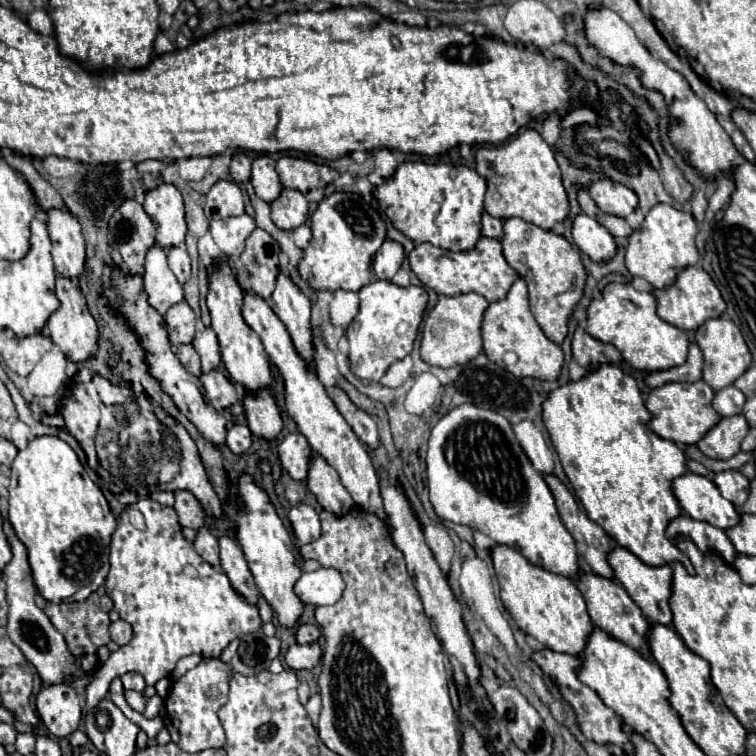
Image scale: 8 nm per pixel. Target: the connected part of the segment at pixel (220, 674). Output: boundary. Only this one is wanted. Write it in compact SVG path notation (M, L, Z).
M202 660L196 668L188 670L182 678L172 684L170 694L164 704L168 716L176 730L180 732L178 746L184 752L202 752L206 748L222 748L224 746L224 728L218 720L218 710L228 702L228 684L230 684L230 666L220 660Z

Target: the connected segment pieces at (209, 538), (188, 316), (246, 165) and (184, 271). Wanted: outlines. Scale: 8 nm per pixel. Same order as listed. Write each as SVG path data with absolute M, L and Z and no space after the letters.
M200 528L198 536L194 540L194 548L196 552L214 568L220 568L220 548L218 548L218 540L210 534L208 528Z
M182 300L178 304L174 304L166 316L164 316L166 324L168 324L168 336L172 344L192 344L194 334L196 334L196 316L192 312L192 308Z
M234 154L232 162L230 162L230 176L234 182L248 182L250 180L250 158L246 154Z
M176 246L168 250L168 266L178 278L180 284L186 284L190 278L190 256L184 246Z

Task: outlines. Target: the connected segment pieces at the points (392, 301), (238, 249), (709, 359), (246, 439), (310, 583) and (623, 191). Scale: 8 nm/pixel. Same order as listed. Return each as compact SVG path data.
M376 280L364 286L358 292L358 296L360 296L360 312L346 328L346 338L350 342L350 352L348 352L350 370L360 380L380 382L380 378L396 360L412 352L414 338L422 322L422 314L426 310L428 294L422 286L400 288L392 282Z
M248 214L210 222L210 234L226 256L240 256L244 250L244 240L254 228L256 222Z
M710 318L706 320L698 330L696 330L696 342L704 354L704 382L712 388L712 390L720 390L726 388L730 384L734 384L734 380L738 376L742 376L746 372L746 368L752 364L752 356L750 350L742 338L740 328L728 320L728 318Z
M234 424L230 430L228 430L228 438L226 438L226 444L228 448L234 452L234 454L244 454L248 452L250 444L252 444L252 432L246 424Z
M318 568L316 572L304 572L298 578L294 592L304 604L328 606L340 600L344 592L344 580L334 568Z
M600 178L590 184L590 196L598 204L598 208L606 214L626 218L638 206L638 196L624 184L614 182L610 178Z

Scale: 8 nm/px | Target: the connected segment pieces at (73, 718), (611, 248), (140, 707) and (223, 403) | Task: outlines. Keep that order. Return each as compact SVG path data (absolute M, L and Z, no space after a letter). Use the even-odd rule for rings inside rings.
M50 684L36 696L36 710L44 726L58 738L70 736L80 726L80 698L66 684Z
M580 212L572 222L572 238L576 246L596 262L610 260L616 254L614 236L584 212Z
M124 690L124 694L126 694L128 704L142 714L144 712L144 706L146 706L146 696L140 694L140 692L134 692L134 690Z
M212 370L212 372L208 372L208 374L202 374L200 380L202 380L202 384L204 384L208 402L210 402L218 412L222 412L222 410L230 408L232 404L236 404L236 400L238 400L236 390L234 390L232 382L230 382L220 370Z

